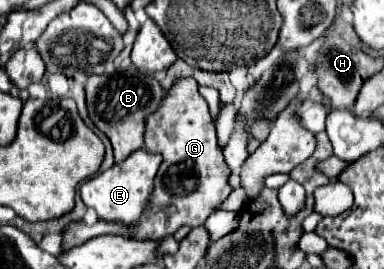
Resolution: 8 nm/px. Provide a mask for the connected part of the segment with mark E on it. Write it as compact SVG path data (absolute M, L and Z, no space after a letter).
M146 149L134 151L126 161L114 163L110 169L94 175L80 187L80 195L86 207L92 207L100 219L120 221L124 225L136 223L146 207L146 199L152 191L152 181L162 163L160 153L150 153Z

